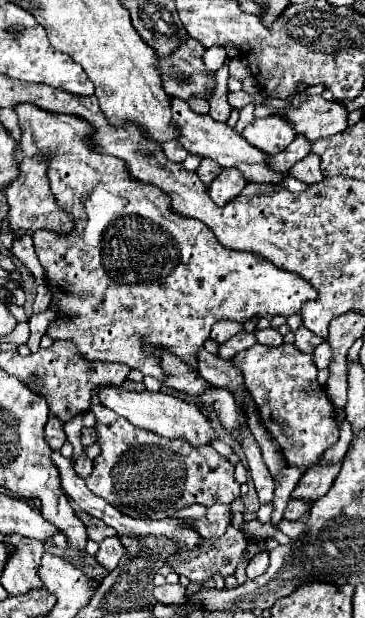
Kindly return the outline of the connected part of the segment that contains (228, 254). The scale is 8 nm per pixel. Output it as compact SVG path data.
M32 104L16 108L16 114L22 126L22 152L26 156L48 156L52 192L74 220L74 232L68 236L46 230L36 230L32 234L38 260L46 270L46 284L52 292L50 308L58 312L58 320L48 326L46 334L54 340L74 342L86 360L122 362L140 370L144 376L162 380L158 360L142 352L142 342L164 346L194 368L194 356L208 338L214 322L234 320L244 324L250 318L288 318L300 314L308 300L318 298L318 292L298 274L280 270L254 252L224 248L204 222L170 212L170 198L152 184L130 180L126 176L126 164L116 156L90 152L90 144L86 144L90 126L78 120L78 116L48 114Z

